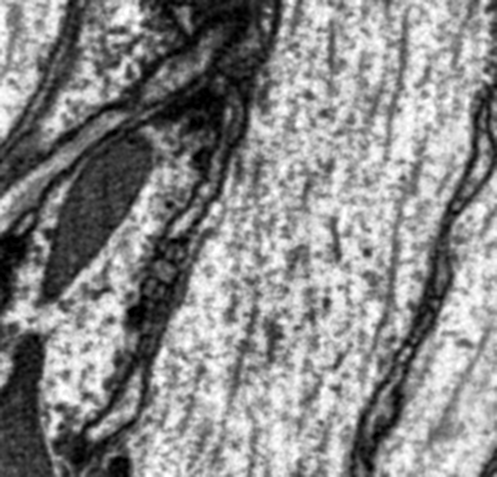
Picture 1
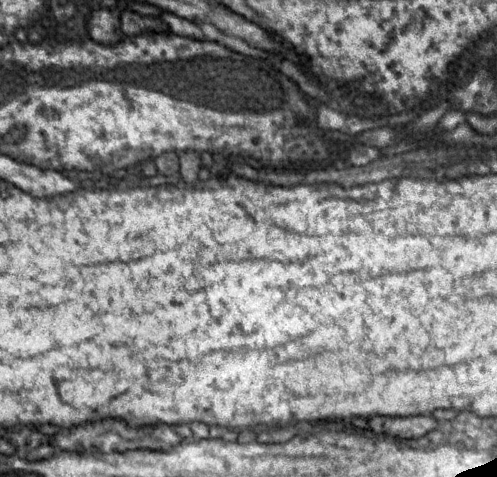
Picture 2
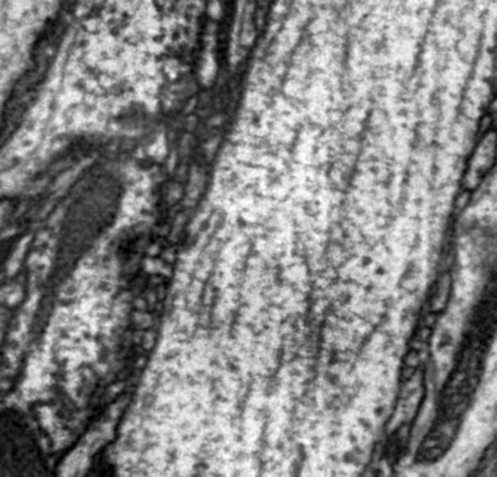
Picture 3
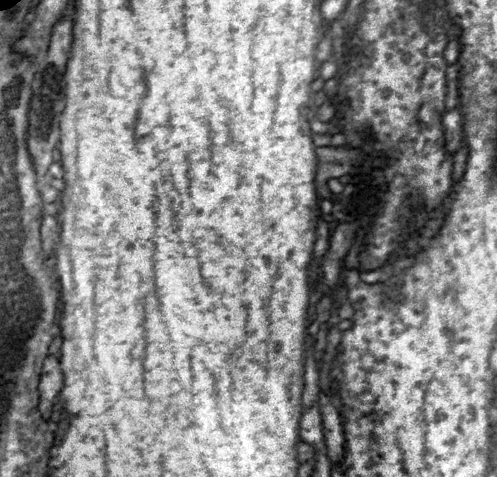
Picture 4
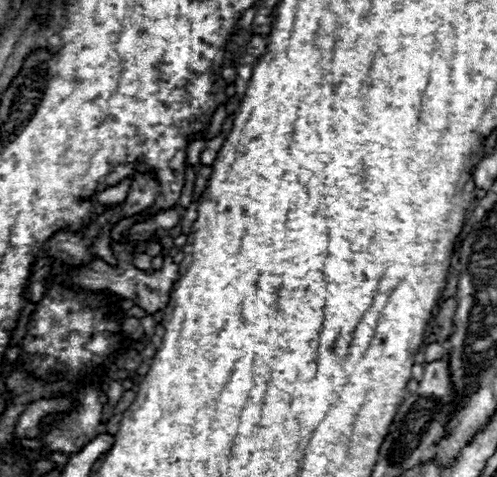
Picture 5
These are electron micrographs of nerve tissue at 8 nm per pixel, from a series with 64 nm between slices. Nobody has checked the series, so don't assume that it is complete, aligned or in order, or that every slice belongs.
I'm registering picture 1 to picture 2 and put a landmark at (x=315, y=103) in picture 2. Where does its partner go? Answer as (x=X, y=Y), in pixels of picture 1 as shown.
(x=147, y=127)

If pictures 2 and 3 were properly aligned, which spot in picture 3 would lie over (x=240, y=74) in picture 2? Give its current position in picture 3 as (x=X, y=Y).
(x=92, y=186)

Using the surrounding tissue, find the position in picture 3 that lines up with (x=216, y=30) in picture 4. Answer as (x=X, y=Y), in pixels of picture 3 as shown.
(x=219, y=447)

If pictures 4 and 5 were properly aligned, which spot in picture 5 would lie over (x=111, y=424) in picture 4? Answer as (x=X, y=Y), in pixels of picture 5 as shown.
(x=444, y=109)

